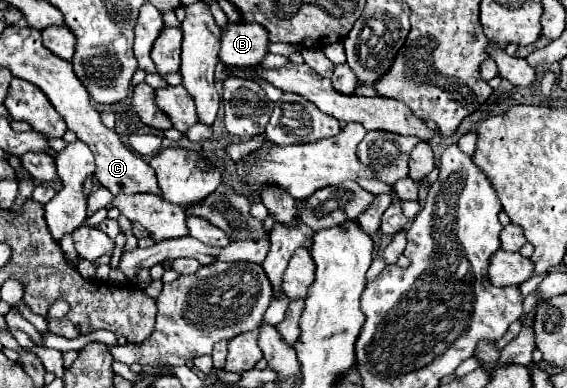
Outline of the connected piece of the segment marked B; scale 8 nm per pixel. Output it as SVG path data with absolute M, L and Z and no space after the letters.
M227 24L221 30L219 60L225 66L255 66L267 54L267 30L255 24Z

